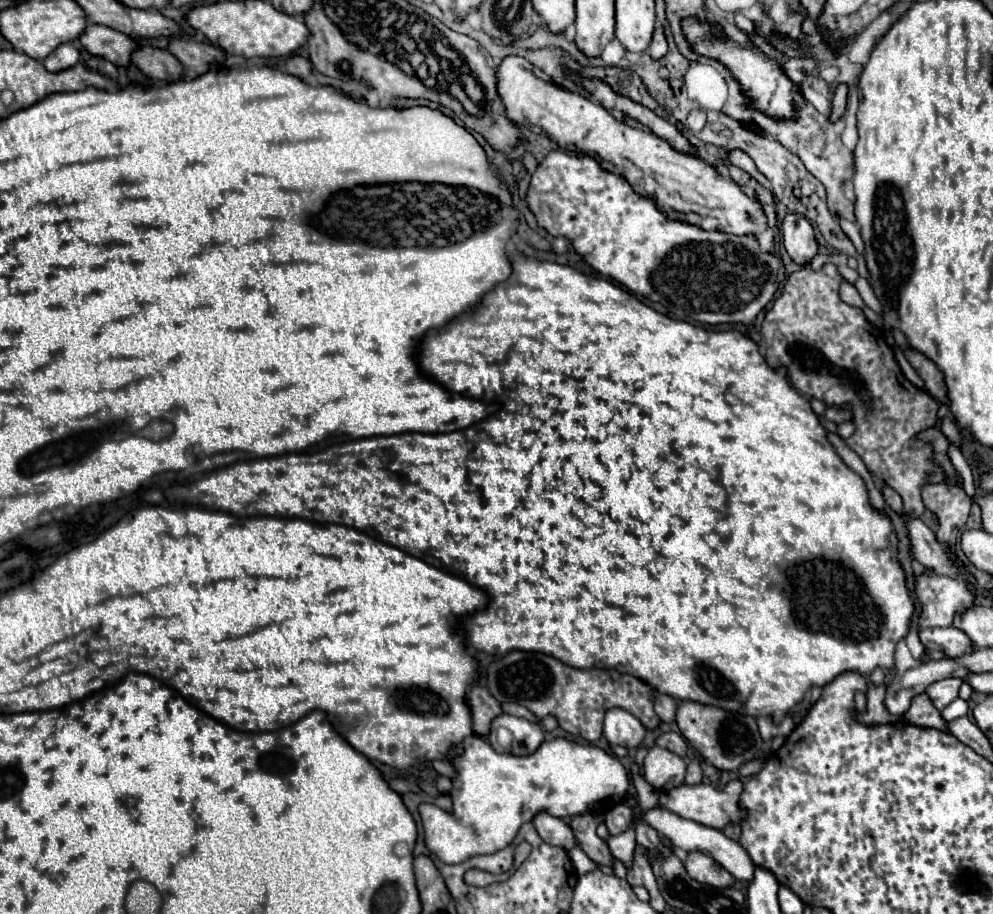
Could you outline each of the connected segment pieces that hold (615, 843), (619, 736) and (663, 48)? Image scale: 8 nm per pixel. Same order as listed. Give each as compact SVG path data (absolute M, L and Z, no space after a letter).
M634 828L626 830L620 836L611 836L606 840L610 852L616 860L620 860L626 868L632 868L634 864L634 852L636 852L636 840L634 840Z
M612 708L604 718L604 736L610 744L620 744L626 748L638 748L644 742L646 728L642 722L622 708Z
M658 28L654 32L654 38L652 38L652 44L650 44L650 56L652 58L662 58L664 54L668 52L668 42L666 42L666 34L662 28Z

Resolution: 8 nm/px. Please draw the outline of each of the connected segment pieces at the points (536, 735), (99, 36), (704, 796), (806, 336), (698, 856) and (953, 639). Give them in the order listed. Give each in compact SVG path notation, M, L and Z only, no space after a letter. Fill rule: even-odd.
M502 714L498 718L494 718L492 722L492 732L490 732L490 744L494 746L494 750L498 752L506 752L506 748L502 748L496 740L496 730L504 726L512 732L514 740L508 748L510 754L514 756L530 756L532 752L536 752L536 748L544 742L544 732L540 730L538 724L534 722L528 722L524 718L518 718L518 716L510 716L510 714Z
M88 24L80 36L80 44L90 54L102 56L116 66L126 66L130 62L130 52L136 46L130 36L100 24Z
M730 780L724 788L714 788L714 786L706 786L706 784L698 784L698 786L676 786L666 794L660 794L660 806L680 814L686 820L696 820L704 826L712 826L722 830L728 824L736 824L740 820L744 820L744 808L740 808L740 792L742 792L742 780Z
M788 214L782 220L782 236L784 236L784 248L788 256L802 268L788 276L782 296L766 312L766 332L762 322L762 334L766 336L766 362L772 368L786 366L792 386L804 396L818 398L826 404L836 404L836 406L850 404L856 432L846 440L846 444L864 460L864 464L872 474L876 474L878 478L884 476L882 480L902 496L904 512L908 512L910 516L922 516L926 510L920 498L922 486L930 482L942 482L944 474L934 462L930 462L930 456L932 456L930 446L916 440L914 434L936 424L938 402L930 398L926 392L912 386L904 378L900 366L894 360L892 348L884 340L884 334L872 328L872 324L864 318L864 312L860 308L854 308L842 302L838 294L842 276L836 270L836 266L824 264L820 270L812 270L806 266L818 254L818 242L814 238L812 224L800 214Z
M690 852L684 866L686 866L688 876L702 882L702 884L708 884L714 888L734 886L734 876L726 868L722 868L716 860L712 860L708 854Z
M954 626L924 628L924 630L920 630L920 642L928 650L944 652L948 658L960 658L960 656L976 650L976 648L972 648L972 644L968 644L968 636L964 636L964 632L960 632Z

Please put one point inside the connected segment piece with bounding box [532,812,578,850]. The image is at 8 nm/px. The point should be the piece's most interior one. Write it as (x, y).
(555, 831)

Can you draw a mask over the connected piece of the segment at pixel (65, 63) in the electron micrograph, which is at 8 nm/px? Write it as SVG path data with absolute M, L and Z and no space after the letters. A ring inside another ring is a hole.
M66 42L66 44L60 44L46 60L44 60L44 66L48 68L48 72L60 72L64 68L70 68L74 64L78 64L78 58L80 58L80 52L74 48L72 42Z

